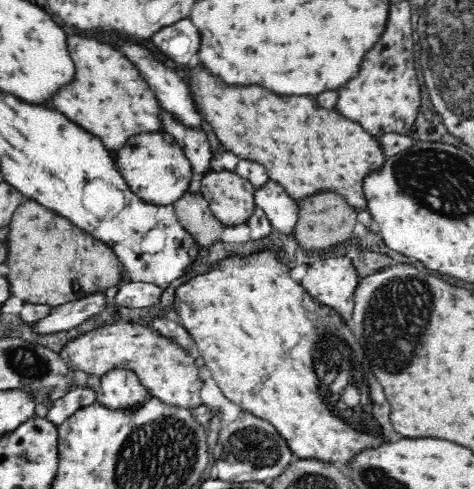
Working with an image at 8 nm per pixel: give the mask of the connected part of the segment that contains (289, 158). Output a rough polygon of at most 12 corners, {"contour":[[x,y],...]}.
{"contour":[[188,75],[226,151],[369,211],[380,141],[306,95]]}

